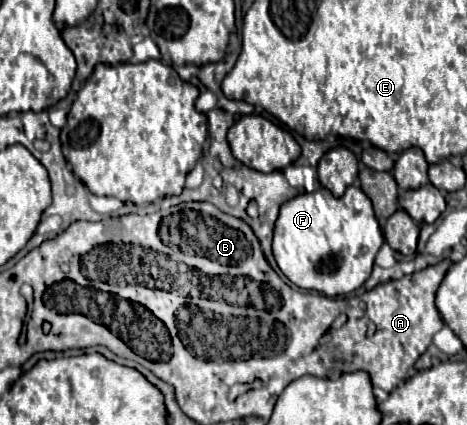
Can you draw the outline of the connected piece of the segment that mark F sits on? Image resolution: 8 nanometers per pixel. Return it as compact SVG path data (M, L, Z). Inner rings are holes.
M349 186L341 198L321 188L283 204L275 222L273 254L281 272L299 288L339 296L357 290L369 278L383 240L371 200L359 188Z

